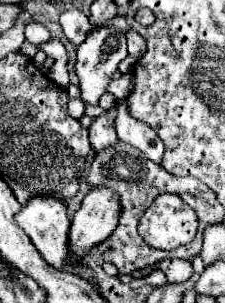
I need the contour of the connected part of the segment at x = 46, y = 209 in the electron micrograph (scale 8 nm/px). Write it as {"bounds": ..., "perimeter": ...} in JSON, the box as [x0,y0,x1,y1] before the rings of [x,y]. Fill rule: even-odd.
{"bounds":[16,195,92,281],"perimeter":[[[38,195],[34,199],[30,199],[30,203],[26,203],[18,213],[16,213],[16,223],[26,231],[26,235],[32,239],[34,247],[40,251],[40,255],[56,269],[66,269],[74,275],[80,275],[88,281],[92,281],[92,271],[86,267],[84,261],[80,263],[70,263],[68,265],[68,229],[70,229],[70,219],[66,215],[66,203],[62,203],[60,199],[50,199],[46,195]]]}

